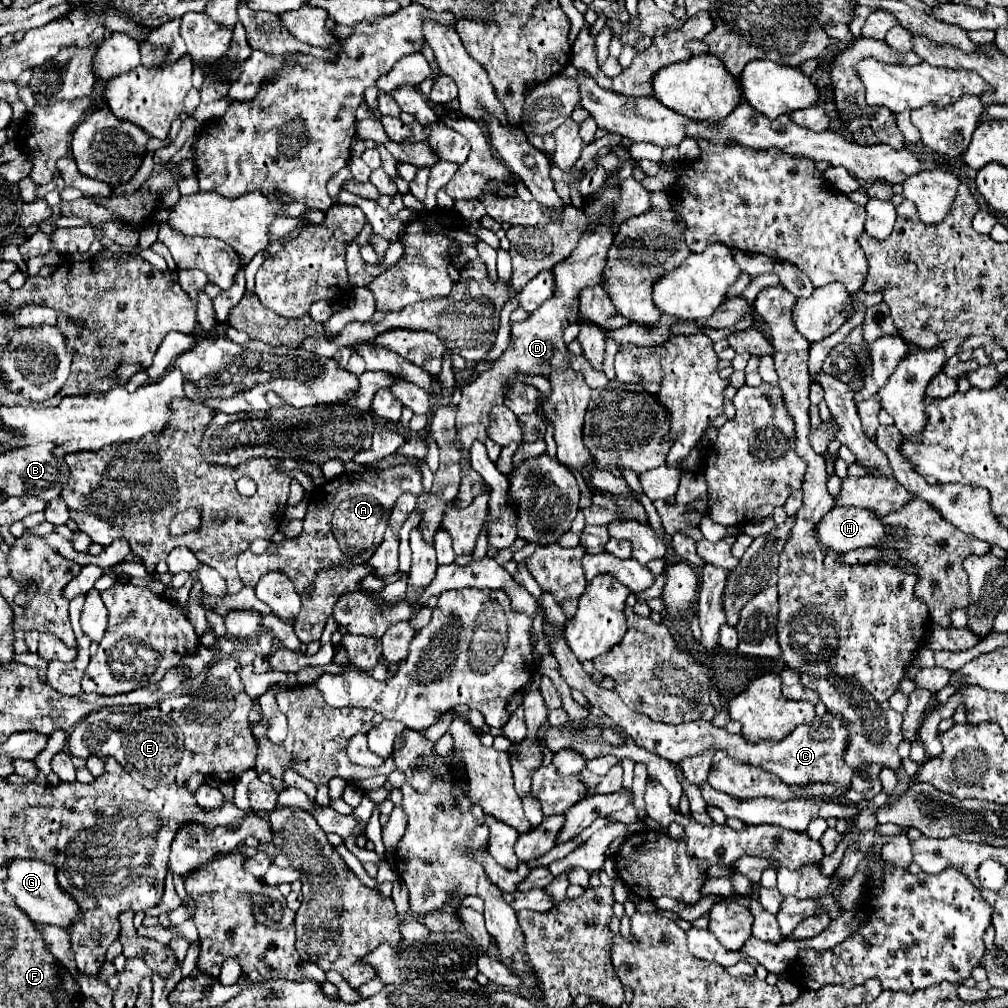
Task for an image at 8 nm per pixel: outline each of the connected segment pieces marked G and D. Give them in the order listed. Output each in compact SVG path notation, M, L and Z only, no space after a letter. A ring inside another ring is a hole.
M14 859L6 865L8 879L6 879L6 891L16 899L18 907L30 915L36 923L48 923L56 927L70 927L70 923L76 923L80 919L80 907L76 899L62 891L62 887L56 881L56 867L52 863L42 861L26 861L26 859Z
M602 185L596 195L600 195L598 201L594 201L590 207L584 209L584 213L588 217L598 219L598 227L594 233L584 233L578 247L572 251L572 255L568 259L564 259L562 263L554 265L554 295L552 299L548 299L546 303L542 303L542 307L538 307L538 311L534 311L528 319L520 321L520 323L512 323L512 331L510 331L510 345L508 349L494 361L494 365L484 371L472 385L464 385L462 387L462 401L458 407L458 415L456 415L456 425L458 425L458 437L462 441L462 453L468 455L472 443L478 441L486 441L486 427L488 427L488 411L490 405L494 403L504 403L506 399L506 391L510 387L510 383L518 383L520 375L540 375L546 377L552 369L560 369L566 371L566 367L572 365L574 371L582 371L586 383L596 389L608 383L606 375L602 371L594 371L590 367L590 361L586 361L582 355L574 355L568 351L568 347L562 341L562 331L574 323L578 319L578 293L582 287L594 287L602 281L602 269L606 265L606 253L610 249L612 243L612 231L610 231L610 223L612 223L612 209L610 209L610 199L616 199L620 193L620 185L616 187L608 187Z

